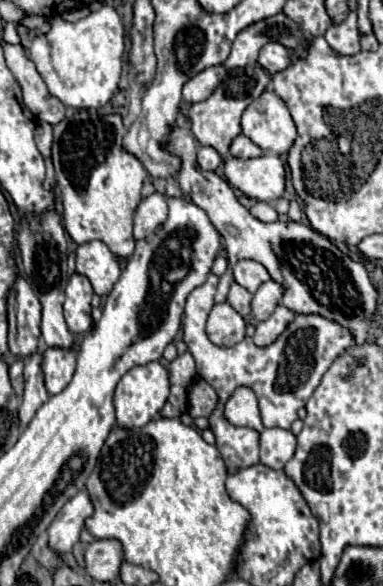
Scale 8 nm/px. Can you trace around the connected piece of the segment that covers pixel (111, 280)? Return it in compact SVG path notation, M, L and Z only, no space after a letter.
M100 240L78 246L76 272L84 274L98 296L106 296L120 278L118 260L108 260L106 244Z

